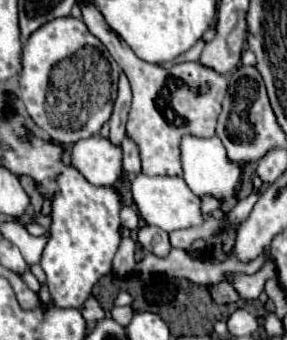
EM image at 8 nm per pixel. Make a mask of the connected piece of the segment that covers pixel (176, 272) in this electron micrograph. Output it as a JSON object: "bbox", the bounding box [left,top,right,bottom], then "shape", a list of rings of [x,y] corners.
{"bbox":[137,248,269,286],"shape":[[[173,248],[167,258],[157,258],[153,254],[147,254],[141,262],[137,262],[137,270],[143,276],[163,272],[163,274],[169,274],[173,278],[187,278],[195,284],[213,286],[213,284],[219,284],[221,280],[225,280],[229,274],[237,274],[237,272],[255,274],[255,272],[259,272],[263,268],[267,256],[269,256],[269,250],[263,250],[263,254],[259,254],[259,258],[251,260],[251,262],[239,262],[237,258],[231,256],[225,262],[213,264],[213,262],[203,262],[203,260],[193,258],[185,250]]]}

